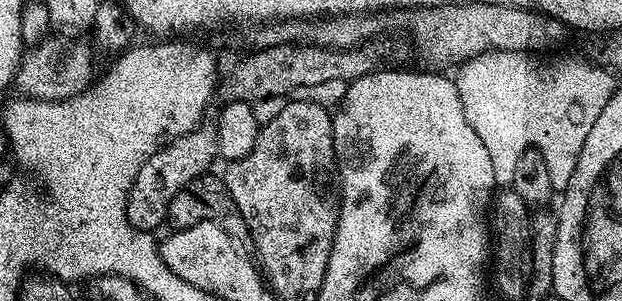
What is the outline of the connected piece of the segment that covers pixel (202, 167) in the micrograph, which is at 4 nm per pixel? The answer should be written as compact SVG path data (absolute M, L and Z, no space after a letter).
M198 128L189 134L172 139L152 154L137 173L133 189L129 191L129 220L137 230L156 231L156 226L165 222L169 214L169 205L177 198L180 190L188 188L196 178L210 173L213 157L219 154L216 133L211 129Z

